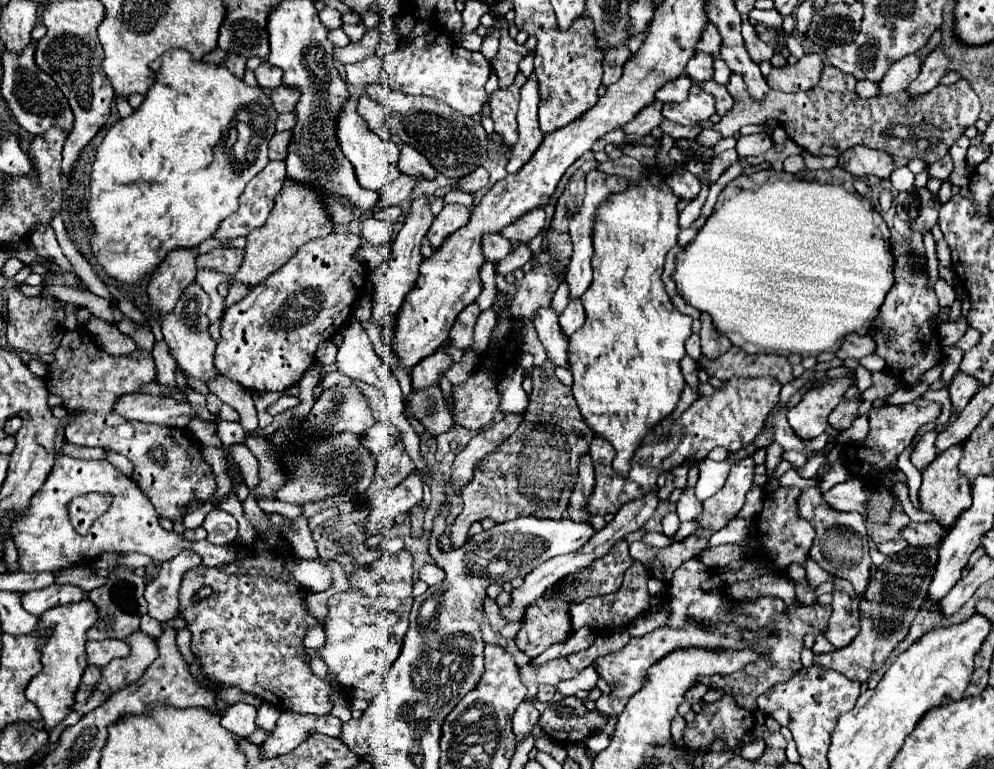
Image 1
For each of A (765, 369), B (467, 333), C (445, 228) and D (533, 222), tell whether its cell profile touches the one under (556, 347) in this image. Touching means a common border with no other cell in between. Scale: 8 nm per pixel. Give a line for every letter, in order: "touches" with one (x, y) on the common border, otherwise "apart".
A: apart
B: apart
C: apart
D: apart

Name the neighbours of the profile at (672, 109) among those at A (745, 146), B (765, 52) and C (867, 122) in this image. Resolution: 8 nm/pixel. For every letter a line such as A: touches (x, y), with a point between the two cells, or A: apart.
A: apart
B: apart
C: touches (702, 120)

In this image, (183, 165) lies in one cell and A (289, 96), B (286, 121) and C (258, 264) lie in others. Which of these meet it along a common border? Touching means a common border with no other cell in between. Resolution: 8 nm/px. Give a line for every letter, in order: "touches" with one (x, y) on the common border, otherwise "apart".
A: touches (272, 104)
B: touches (275, 123)
C: apart

